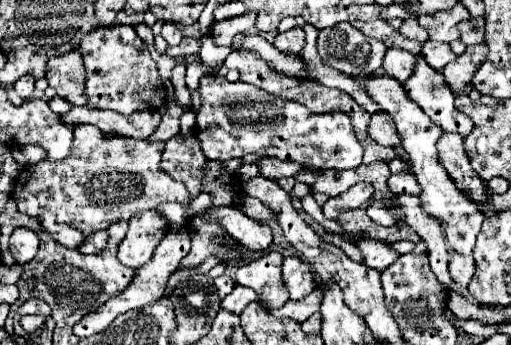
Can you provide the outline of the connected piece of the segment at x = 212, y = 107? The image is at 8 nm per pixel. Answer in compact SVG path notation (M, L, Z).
M215 71L205 73L201 77L199 87L201 87L201 111L197 115L197 127L199 127L197 137L199 137L199 141L203 141L201 147L203 147L203 153L207 153L207 159L227 161L227 159L233 159L233 157L243 157L247 153L259 153L259 155L297 161L301 165L309 165L316 170L355 169L355 167L361 165L363 147L355 137L351 121L343 113L323 113L323 115L311 113L305 105L301 105L297 101L287 101L287 99L281 99L281 97L275 97L275 95L261 91L261 89L257 89L249 83L243 83L243 81L229 83L227 79L219 77Z

